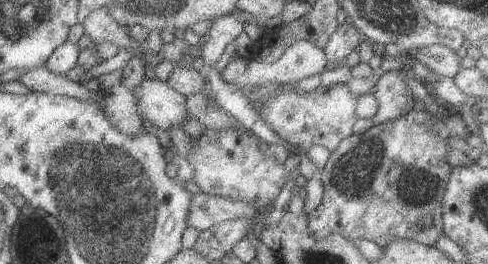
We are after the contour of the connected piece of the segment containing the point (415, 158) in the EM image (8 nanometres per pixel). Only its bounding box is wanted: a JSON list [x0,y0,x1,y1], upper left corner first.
[307,98,469,248]

